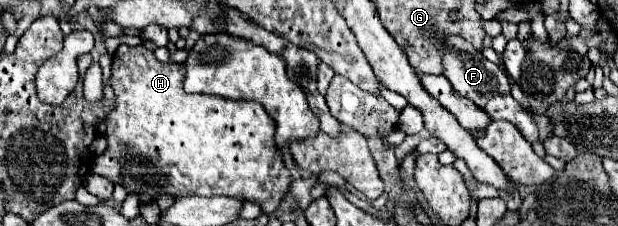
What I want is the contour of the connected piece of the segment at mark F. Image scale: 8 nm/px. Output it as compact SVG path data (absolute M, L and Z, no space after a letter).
M446 37L444 41L444 49L442 49L442 65L444 65L444 77L452 83L452 87L466 99L470 99L474 105L478 105L482 111L486 111L492 119L504 119L504 121L510 121L514 123L520 133L530 141L538 141L538 127L532 119L530 113L526 113L518 101L510 95L510 81L508 81L508 75L506 71L488 61L478 49L472 49L470 43L466 43L466 39L462 37Z

